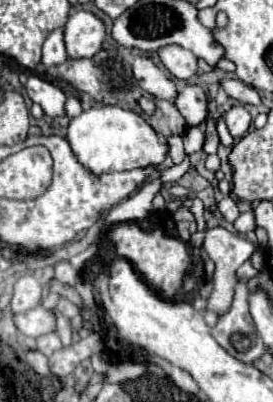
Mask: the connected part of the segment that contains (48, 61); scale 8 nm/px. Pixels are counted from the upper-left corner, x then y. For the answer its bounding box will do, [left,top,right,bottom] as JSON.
[41,29,67,67]

